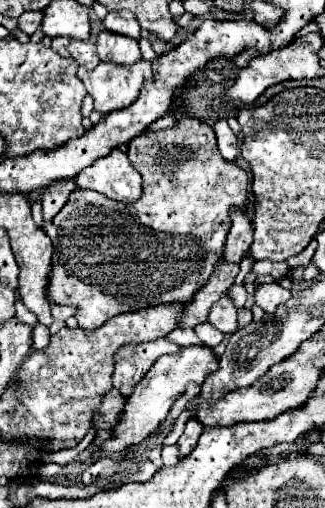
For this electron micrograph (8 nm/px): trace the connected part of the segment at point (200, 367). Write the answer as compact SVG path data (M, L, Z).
M181 346L177 354L159 356L157 362L151 366L151 370L145 374L145 378L141 380L141 384L137 384L137 388L129 396L125 412L123 412L121 420L117 422L117 426L113 428L115 438L105 442L103 450L119 452L125 446L137 444L143 438L147 438L149 434L153 434L157 430L157 426L165 420L165 416L169 414L171 406L187 392L189 382L195 382L197 386L201 386L207 376L217 372L217 364L219 364L219 360L213 354L213 348L209 348L209 346Z

